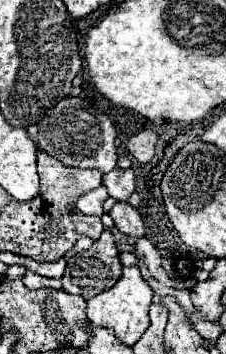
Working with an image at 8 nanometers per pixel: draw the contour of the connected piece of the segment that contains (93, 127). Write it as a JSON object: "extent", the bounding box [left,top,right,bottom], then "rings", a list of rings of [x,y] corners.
{"extent":[38,97,118,173],"rings":[[[64,97],[56,107],[38,123],[38,147],[66,167],[98,169],[108,173],[118,163],[116,153],[116,127],[102,111],[94,109],[88,99]]]}

